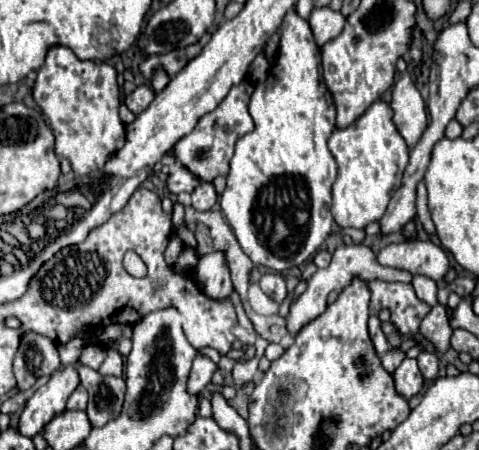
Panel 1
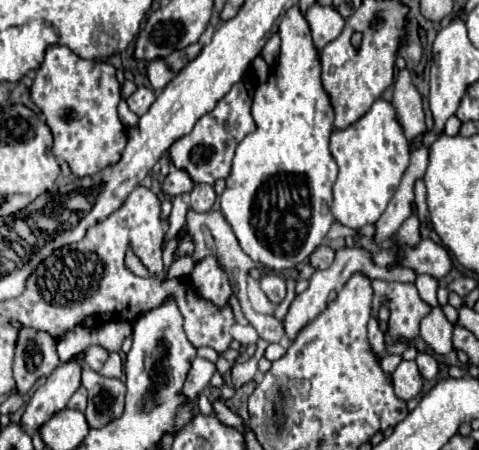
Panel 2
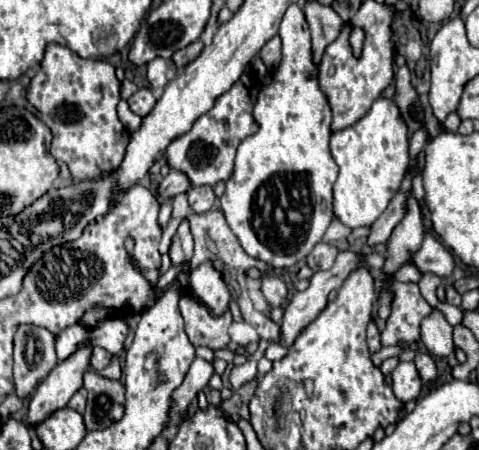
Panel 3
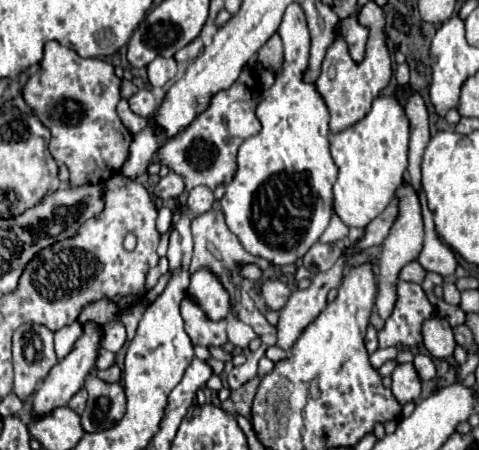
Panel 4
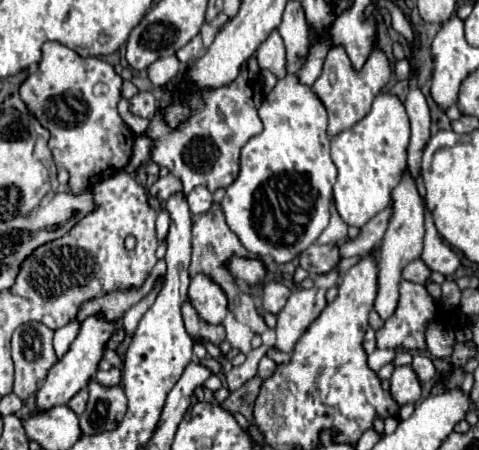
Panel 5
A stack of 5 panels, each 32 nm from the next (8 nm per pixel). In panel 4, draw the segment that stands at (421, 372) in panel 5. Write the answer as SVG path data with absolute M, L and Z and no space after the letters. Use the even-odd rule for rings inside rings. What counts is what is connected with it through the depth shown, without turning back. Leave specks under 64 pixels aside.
M416 354L412 364L414 364L420 380L432 380L432 378L436 376L436 368L434 368L434 362L432 362L430 356L426 356L426 354Z

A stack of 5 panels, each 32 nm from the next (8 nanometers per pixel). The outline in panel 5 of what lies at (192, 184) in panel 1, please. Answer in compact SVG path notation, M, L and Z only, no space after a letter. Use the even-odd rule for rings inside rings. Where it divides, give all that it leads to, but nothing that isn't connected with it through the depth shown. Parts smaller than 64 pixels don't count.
M168 174L168 176L164 176L164 178L158 178L150 188L148 188L148 194L152 196L152 198L158 198L158 200L166 200L170 194L174 194L174 192L180 192L182 188L180 188L180 180L176 180L176 176L172 176L172 174Z

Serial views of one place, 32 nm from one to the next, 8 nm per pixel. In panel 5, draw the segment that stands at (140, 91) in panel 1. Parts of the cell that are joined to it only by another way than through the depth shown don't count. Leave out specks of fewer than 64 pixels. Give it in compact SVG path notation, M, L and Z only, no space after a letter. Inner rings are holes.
M138 92L132 100L130 100L130 112L134 116L140 116L140 118L152 118L154 112L156 112L158 104L156 104L156 98L152 92Z

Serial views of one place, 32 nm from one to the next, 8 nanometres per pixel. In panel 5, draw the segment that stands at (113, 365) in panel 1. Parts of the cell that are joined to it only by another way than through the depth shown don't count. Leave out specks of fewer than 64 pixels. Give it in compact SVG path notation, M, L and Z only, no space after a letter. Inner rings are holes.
M112 368L112 370L108 370L108 372L98 370L94 378L96 378L96 382L98 382L98 384L102 384L102 386L110 388L110 386L118 386L118 384L120 384L122 374L120 374L120 370L118 370L118 368Z

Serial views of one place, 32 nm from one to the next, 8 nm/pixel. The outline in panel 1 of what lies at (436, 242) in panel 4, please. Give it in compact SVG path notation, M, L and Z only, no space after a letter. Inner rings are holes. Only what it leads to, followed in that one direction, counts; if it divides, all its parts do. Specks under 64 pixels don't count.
M432 240L390 244L376 254L376 260L382 266L408 270L412 274L424 274L432 280L444 278L450 268L446 250Z

